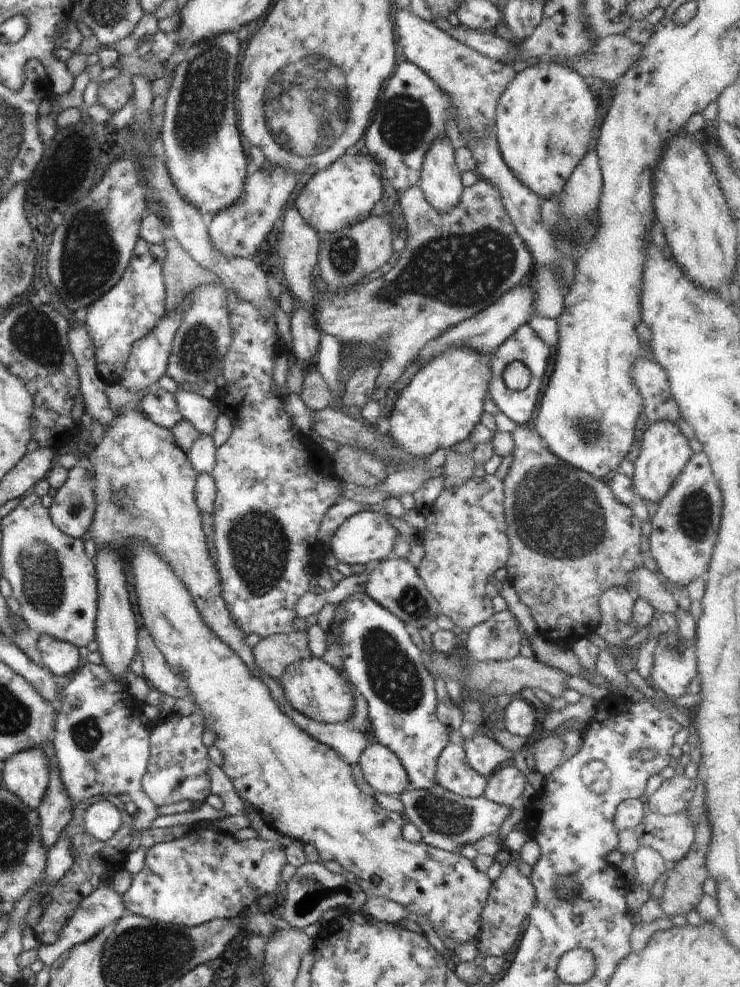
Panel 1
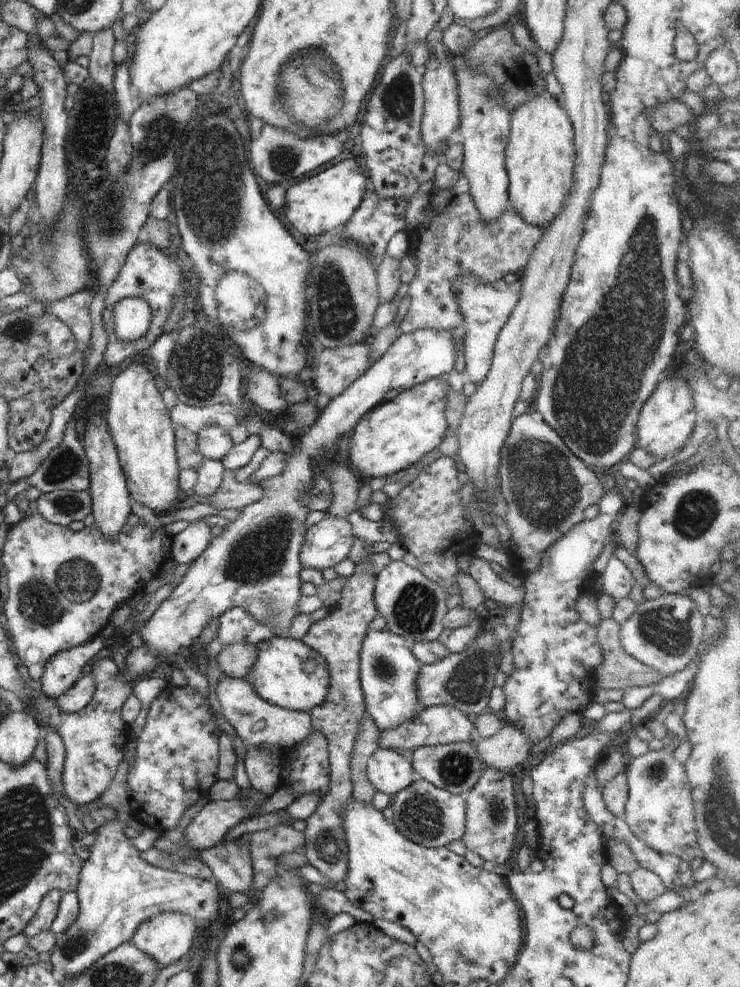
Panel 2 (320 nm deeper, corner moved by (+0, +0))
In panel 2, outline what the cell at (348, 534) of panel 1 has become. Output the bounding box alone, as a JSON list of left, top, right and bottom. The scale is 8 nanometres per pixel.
[299,515,355,571]

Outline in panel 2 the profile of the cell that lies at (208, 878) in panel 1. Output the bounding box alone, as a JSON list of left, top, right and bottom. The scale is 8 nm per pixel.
[130,913,198,971]

